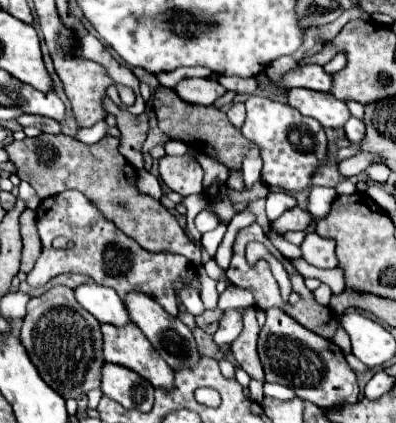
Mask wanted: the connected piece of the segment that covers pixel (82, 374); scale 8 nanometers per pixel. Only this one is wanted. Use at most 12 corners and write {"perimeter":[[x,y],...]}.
{"perimeter":[[71,288],[29,300],[21,344],[63,398],[101,388],[101,324]]}

